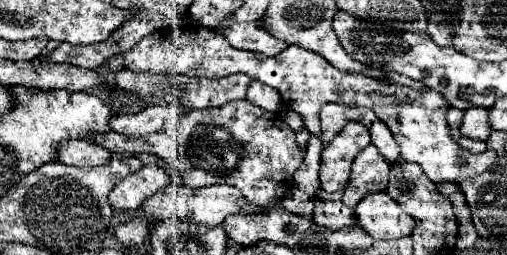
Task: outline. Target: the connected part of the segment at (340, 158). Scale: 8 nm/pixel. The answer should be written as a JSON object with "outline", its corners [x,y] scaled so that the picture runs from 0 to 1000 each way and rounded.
{"outline":[[[684,482],[677,514],[637,576],[629,710],[637,749],[677,749],[688,718],[696,624],[732,561],[724,506],[708,482]]]}

